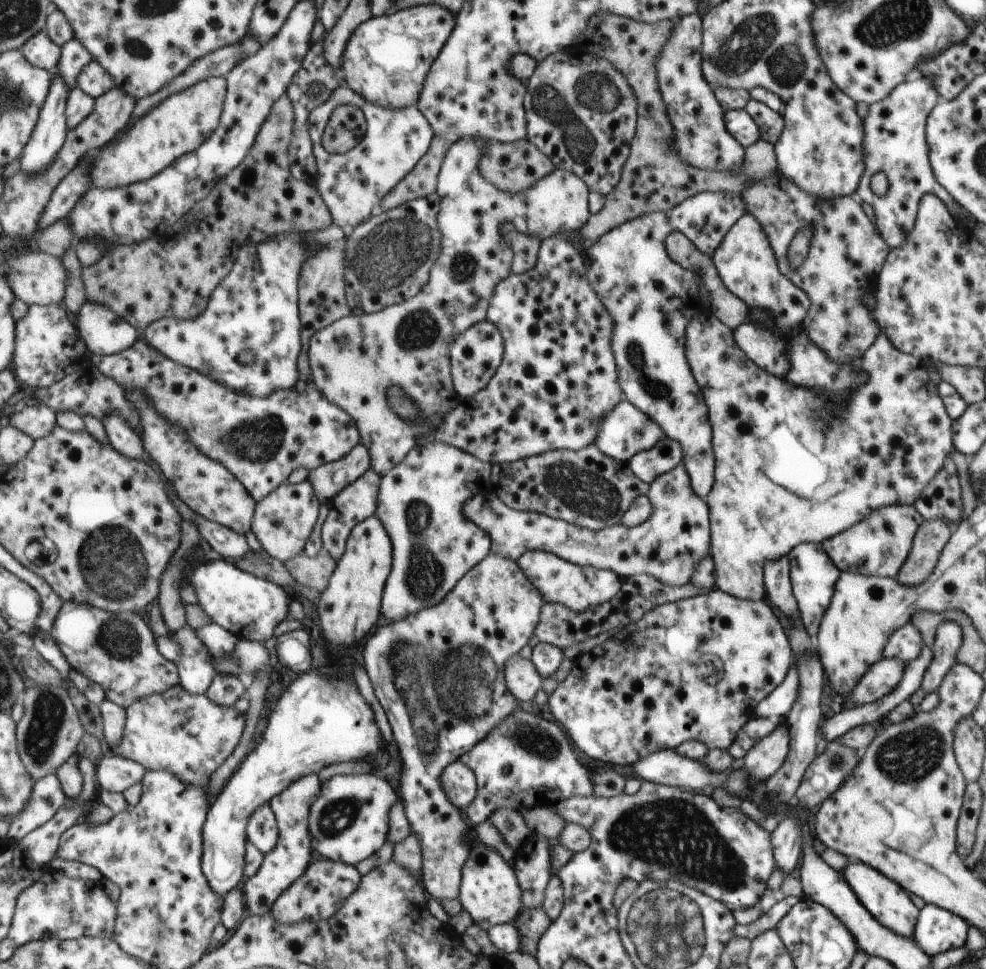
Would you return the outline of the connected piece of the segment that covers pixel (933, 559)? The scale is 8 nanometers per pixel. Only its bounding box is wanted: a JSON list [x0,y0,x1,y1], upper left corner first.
[895,518,950,586]

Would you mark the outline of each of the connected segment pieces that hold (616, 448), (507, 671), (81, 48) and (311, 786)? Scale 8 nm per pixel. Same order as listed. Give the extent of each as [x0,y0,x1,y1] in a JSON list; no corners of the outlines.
[[596,399,666,463],[503,656,542,702],[59,38,94,89],[242,774,323,916]]

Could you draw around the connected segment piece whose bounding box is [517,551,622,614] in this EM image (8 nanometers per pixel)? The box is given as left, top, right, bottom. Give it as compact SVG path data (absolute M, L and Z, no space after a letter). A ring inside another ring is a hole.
M528 551L517 564L535 584L536 590L544 597L545 603L562 604L572 612L584 612L590 606L612 600L622 586L622 579L608 569L583 567L546 551Z

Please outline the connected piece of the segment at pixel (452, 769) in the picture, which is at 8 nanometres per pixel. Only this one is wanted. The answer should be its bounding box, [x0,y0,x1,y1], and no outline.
[440,760,477,810]

